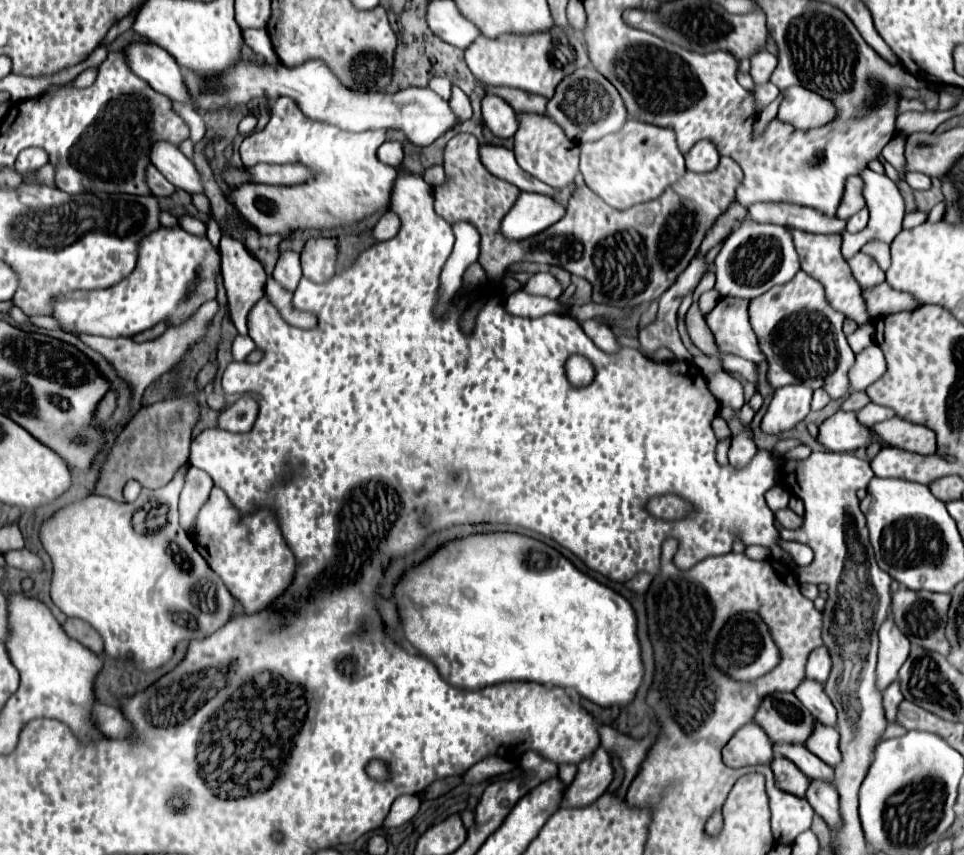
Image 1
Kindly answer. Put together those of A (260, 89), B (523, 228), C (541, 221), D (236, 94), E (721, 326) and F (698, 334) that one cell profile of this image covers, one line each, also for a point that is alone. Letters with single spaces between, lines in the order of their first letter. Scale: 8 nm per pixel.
A D
B C
E
F

